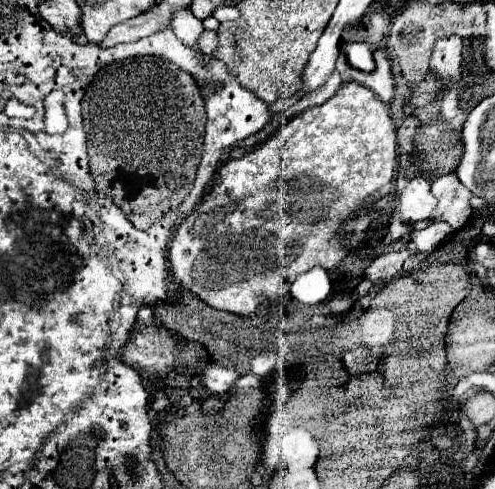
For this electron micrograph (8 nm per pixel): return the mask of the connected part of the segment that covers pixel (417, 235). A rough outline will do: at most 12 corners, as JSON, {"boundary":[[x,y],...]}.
{"boundary":[[429,223],[411,241],[419,253],[431,253],[449,239],[447,223]]}

